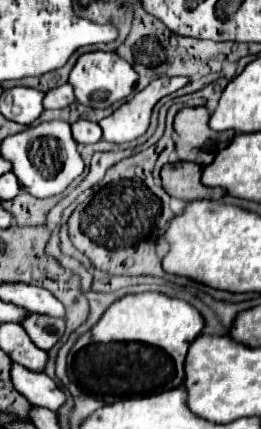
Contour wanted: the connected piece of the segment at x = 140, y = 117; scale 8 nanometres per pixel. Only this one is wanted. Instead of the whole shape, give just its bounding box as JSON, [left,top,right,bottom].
[99,77,191,143]

